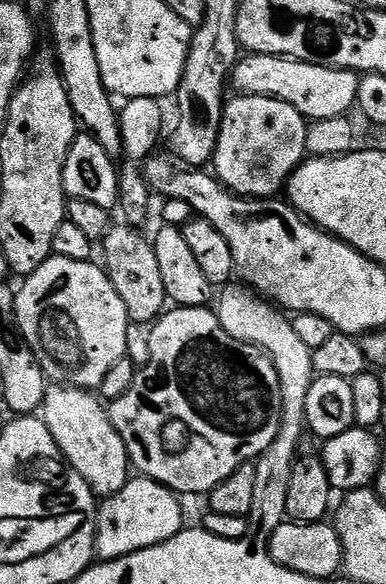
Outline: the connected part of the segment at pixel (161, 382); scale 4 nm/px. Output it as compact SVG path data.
M170 308L149 330L150 355L135 373L132 388L109 403L110 419L124 440L131 467L141 477L156 480L179 496L209 495L236 468L259 459L276 440L282 416L280 376L269 354L230 336L213 309Z

